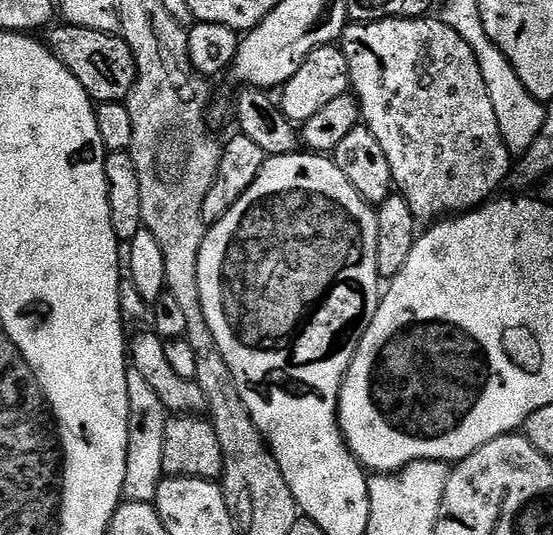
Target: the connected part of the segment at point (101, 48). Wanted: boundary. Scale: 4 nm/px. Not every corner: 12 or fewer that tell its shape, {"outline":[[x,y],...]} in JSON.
{"outline":[[48,29],[47,47],[97,104],[137,81],[120,34]]}

